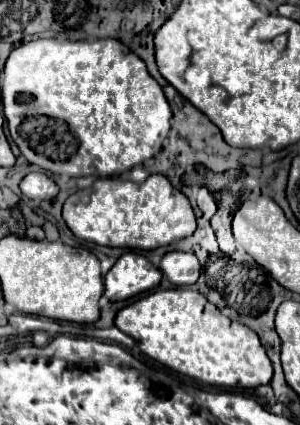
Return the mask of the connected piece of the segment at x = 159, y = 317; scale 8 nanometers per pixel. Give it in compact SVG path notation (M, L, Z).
M191 289L153 291L117 313L115 325L131 335L139 349L161 365L201 383L227 389L255 389L273 377L271 361L259 337L241 323L229 321L205 295Z

